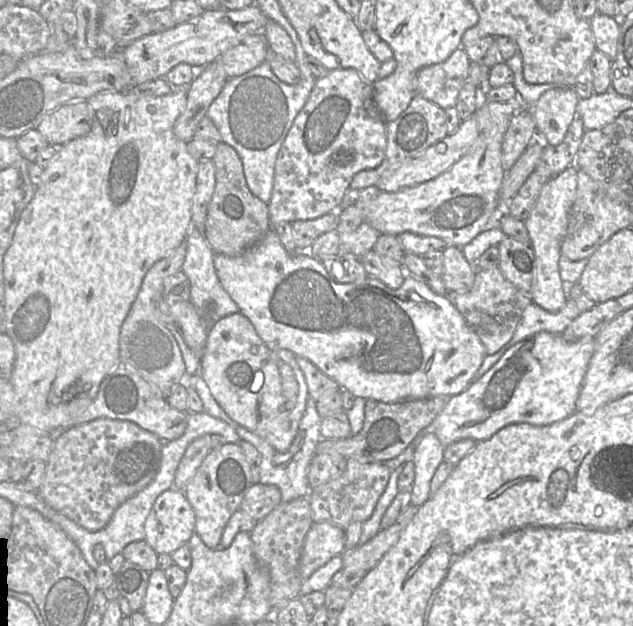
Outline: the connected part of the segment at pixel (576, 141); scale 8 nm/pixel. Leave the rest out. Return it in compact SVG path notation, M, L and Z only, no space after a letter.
M576 117L560 144L552 146L545 143L539 164L547 168L550 178L559 175L569 167L575 167L576 155L585 132L582 120Z

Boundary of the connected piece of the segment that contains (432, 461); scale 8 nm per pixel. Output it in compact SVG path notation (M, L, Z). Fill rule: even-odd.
M428 434L411 456L414 470L412 490L408 493L410 507L417 507L433 492L431 479L444 460L444 446L434 434Z

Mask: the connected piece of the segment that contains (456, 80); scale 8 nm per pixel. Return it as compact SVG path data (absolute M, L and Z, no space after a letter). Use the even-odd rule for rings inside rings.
M459 47L443 62L420 68L412 77L415 95L442 108L453 107L463 85L469 80L471 63L464 49Z

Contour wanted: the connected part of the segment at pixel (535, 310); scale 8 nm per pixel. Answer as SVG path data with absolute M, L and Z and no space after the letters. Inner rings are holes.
M567 299L565 305L556 312L547 311L531 302L523 311L507 348L542 331L562 335L580 313L579 306L573 299Z

